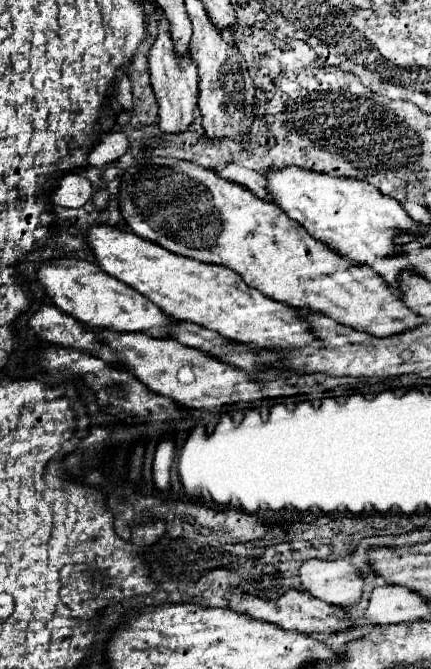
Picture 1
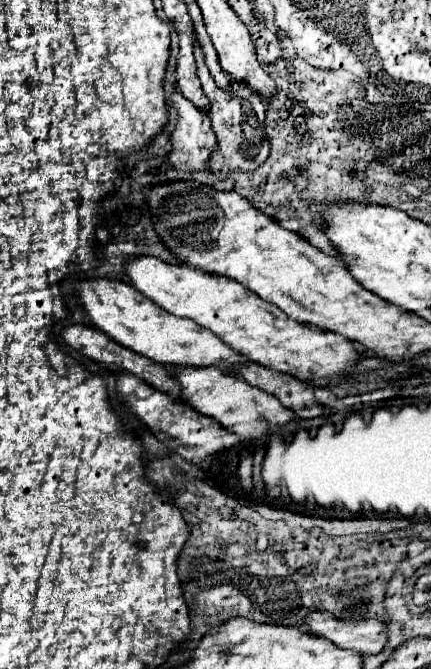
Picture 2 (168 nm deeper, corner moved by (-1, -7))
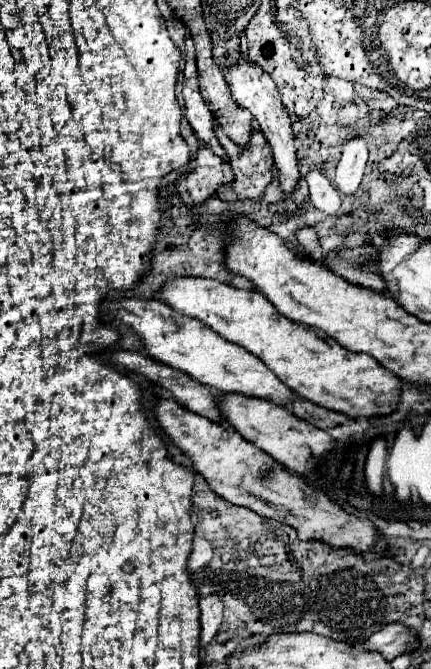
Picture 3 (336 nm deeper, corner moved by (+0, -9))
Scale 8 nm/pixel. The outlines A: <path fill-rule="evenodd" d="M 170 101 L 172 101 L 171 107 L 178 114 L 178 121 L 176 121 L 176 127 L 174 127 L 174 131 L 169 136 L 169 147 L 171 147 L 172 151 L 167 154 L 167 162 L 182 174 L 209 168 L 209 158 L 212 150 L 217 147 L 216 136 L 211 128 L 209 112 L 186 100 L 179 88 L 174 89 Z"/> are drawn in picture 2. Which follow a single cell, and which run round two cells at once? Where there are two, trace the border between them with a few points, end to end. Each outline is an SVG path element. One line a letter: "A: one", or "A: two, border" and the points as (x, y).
A: one

